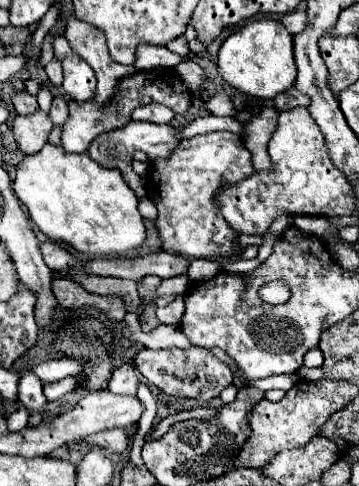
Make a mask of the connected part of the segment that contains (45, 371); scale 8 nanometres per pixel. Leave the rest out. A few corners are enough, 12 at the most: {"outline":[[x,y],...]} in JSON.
{"outline":[[44,360],[30,366],[38,378],[56,382],[76,374],[80,362]]}

